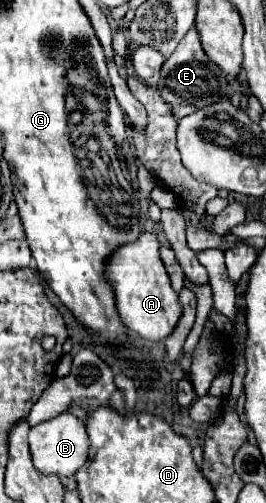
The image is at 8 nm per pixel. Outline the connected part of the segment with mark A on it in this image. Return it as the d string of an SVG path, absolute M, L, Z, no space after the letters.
M143 232L137 242L117 248L117 252L105 264L105 274L115 290L117 312L131 332L153 342L159 342L173 332L181 318L181 304L159 258L159 242L155 234Z

